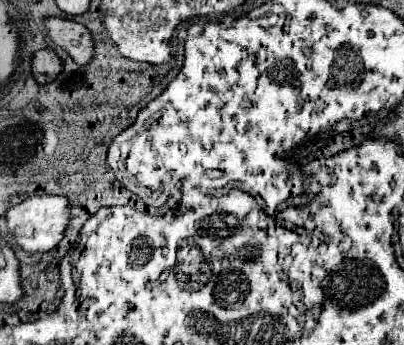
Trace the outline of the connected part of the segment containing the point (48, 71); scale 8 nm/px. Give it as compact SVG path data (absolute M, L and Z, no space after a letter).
M39 50L33 56L33 78L39 84L53 82L63 72L63 62L53 50Z

